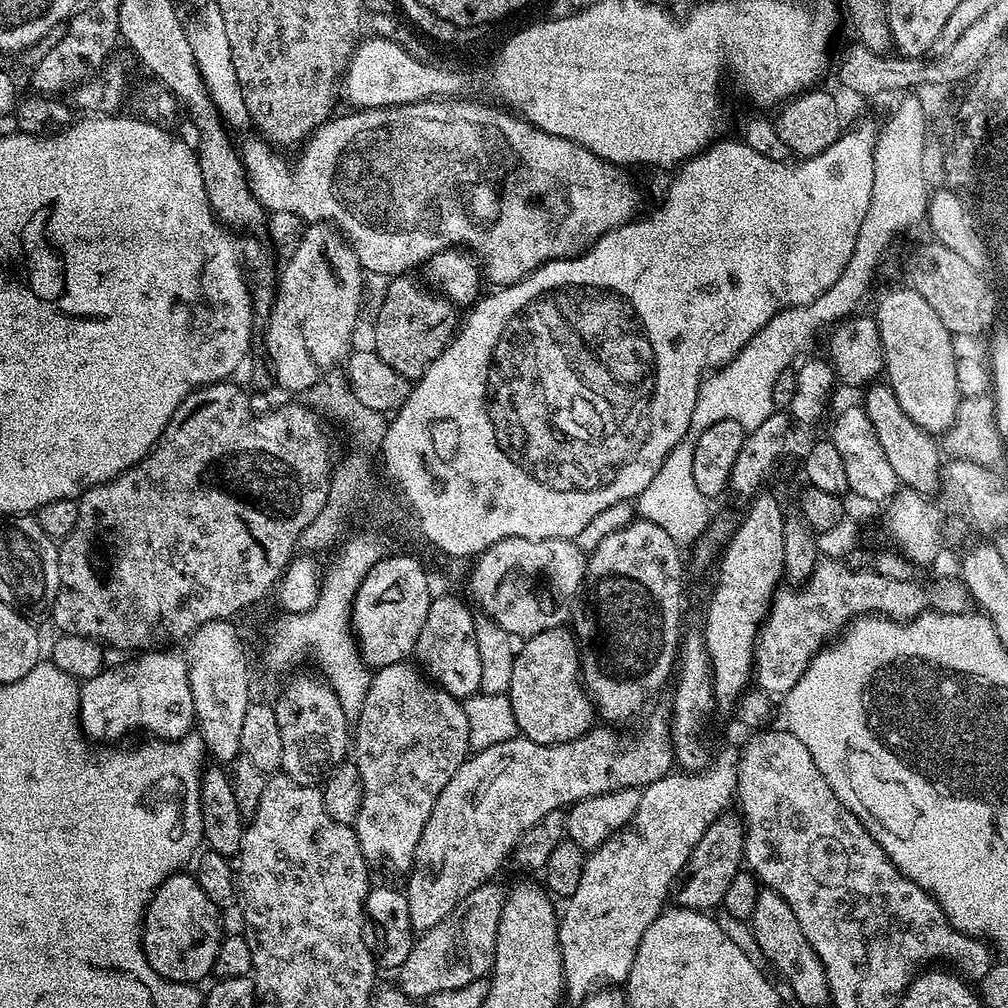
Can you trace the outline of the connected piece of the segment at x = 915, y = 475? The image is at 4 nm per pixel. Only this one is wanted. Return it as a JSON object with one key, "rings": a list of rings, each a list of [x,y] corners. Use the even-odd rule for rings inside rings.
{"rings":[[[873,382],[867,385],[865,392],[868,393],[862,401],[864,413],[874,425],[874,434],[878,434],[878,443],[882,445],[897,481],[914,492],[935,493],[941,480],[942,467],[942,452],[937,441],[906,416],[887,383]]]}

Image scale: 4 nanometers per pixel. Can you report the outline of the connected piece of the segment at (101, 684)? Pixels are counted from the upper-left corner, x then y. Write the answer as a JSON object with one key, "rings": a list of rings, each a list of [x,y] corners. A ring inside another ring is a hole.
{"rings":[[[144,650],[136,656],[133,660],[128,660],[125,664],[120,664],[117,668],[112,666],[105,667],[104,671],[100,672],[94,678],[83,681],[80,684],[80,722],[84,730],[85,737],[92,742],[120,742],[127,732],[136,732],[141,728],[144,732],[152,732],[148,734],[155,734],[162,740],[181,740],[182,737],[189,735],[193,731],[194,725],[197,723],[198,717],[196,715],[196,703],[192,701],[192,690],[190,682],[188,681],[188,661],[183,655],[180,656],[176,650]]]}

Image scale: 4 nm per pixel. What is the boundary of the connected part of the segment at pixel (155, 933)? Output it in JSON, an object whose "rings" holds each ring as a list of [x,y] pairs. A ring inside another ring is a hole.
{"rings":[[[169,874],[152,896],[144,911],[142,939],[150,966],[163,980],[195,985],[200,982],[196,980],[213,975],[212,967],[222,939],[222,912],[206,898],[206,890],[202,890],[195,875],[180,875],[184,874]]]}

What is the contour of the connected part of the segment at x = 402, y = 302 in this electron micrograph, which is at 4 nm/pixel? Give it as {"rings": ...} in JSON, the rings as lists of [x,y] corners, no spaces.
{"rings":[[[401,274],[393,276],[387,281],[388,289],[384,292],[384,301],[381,302],[380,309],[376,312],[376,325],[372,328],[372,340],[374,342],[372,344],[383,362],[386,362],[398,374],[404,375],[408,381],[415,382],[431,366],[434,358],[438,358],[438,354],[442,354],[442,350],[452,339],[458,328],[458,316],[456,320],[457,309],[447,296],[437,294],[427,287],[424,287],[425,289],[419,288],[410,277],[411,275]]]}

